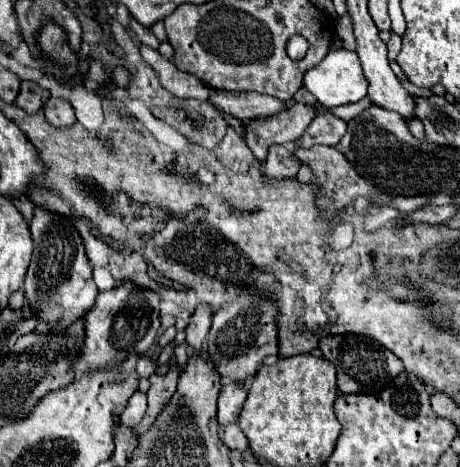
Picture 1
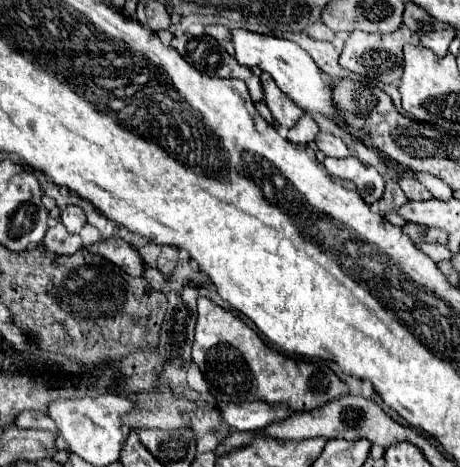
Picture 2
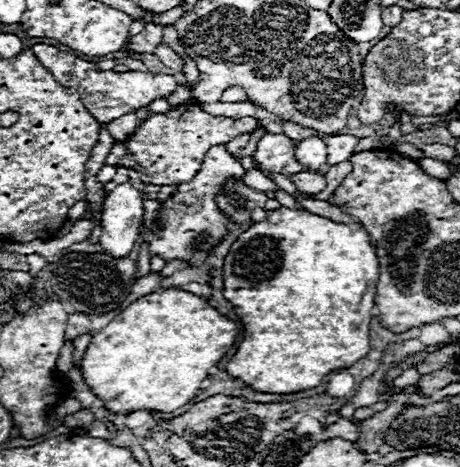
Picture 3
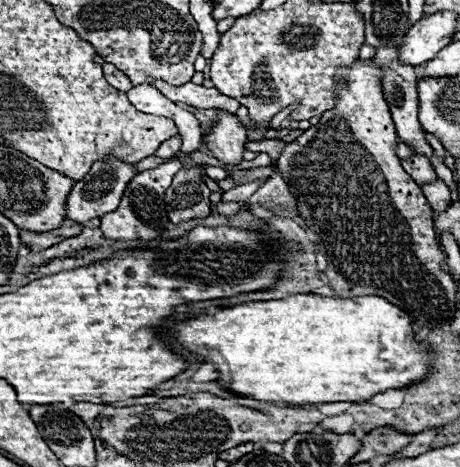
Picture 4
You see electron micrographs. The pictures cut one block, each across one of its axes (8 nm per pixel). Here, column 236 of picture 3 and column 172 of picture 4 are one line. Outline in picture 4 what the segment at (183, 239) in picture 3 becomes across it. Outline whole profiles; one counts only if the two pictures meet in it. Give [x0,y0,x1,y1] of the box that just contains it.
[100,158,182,240]

